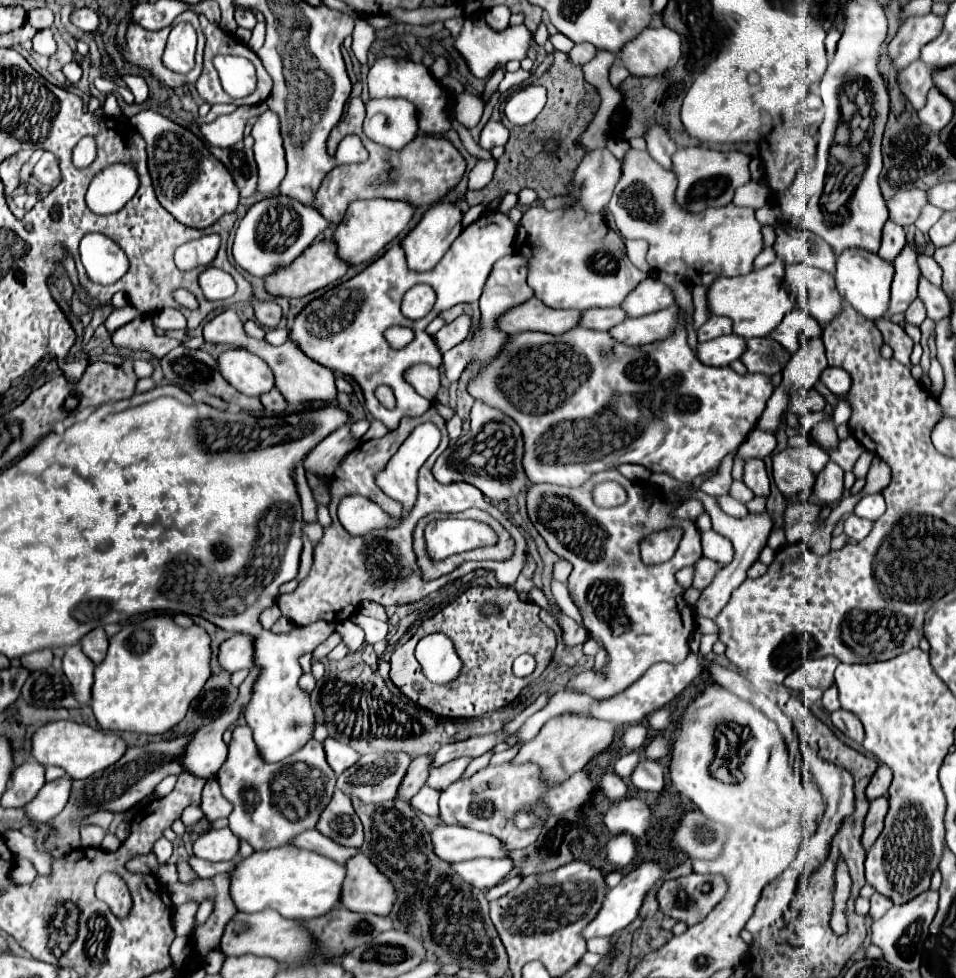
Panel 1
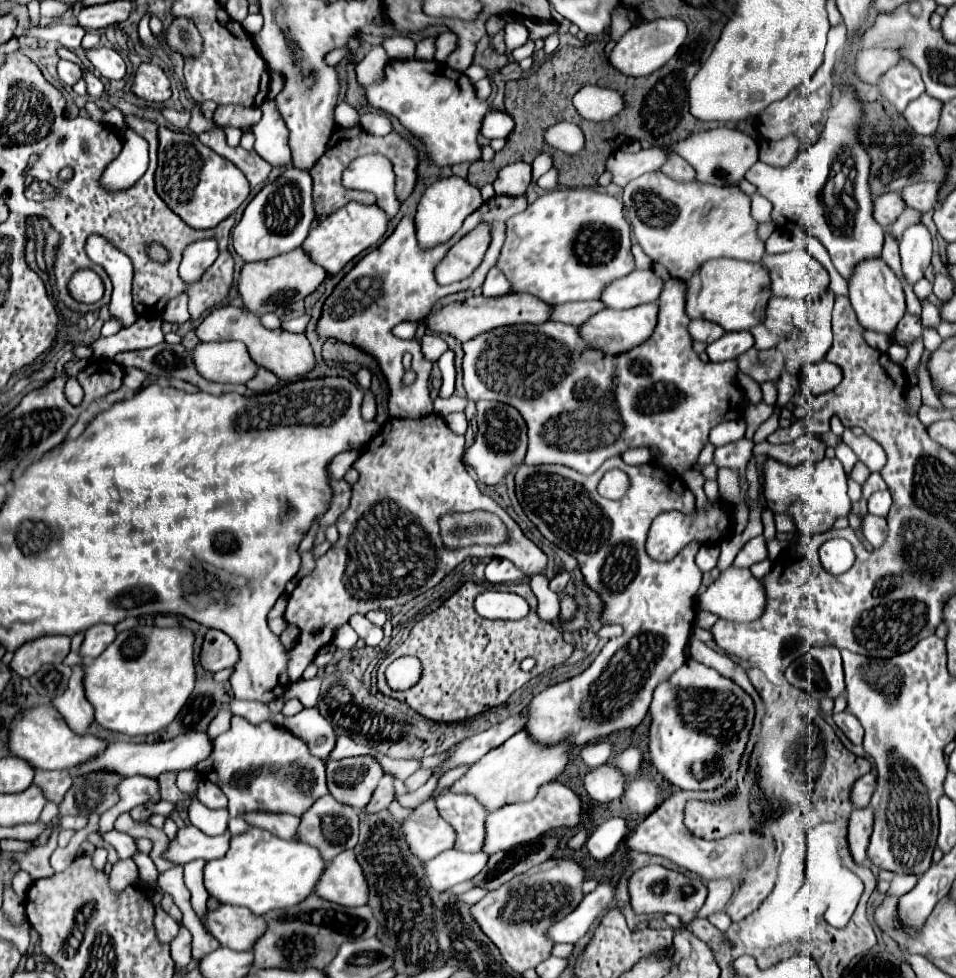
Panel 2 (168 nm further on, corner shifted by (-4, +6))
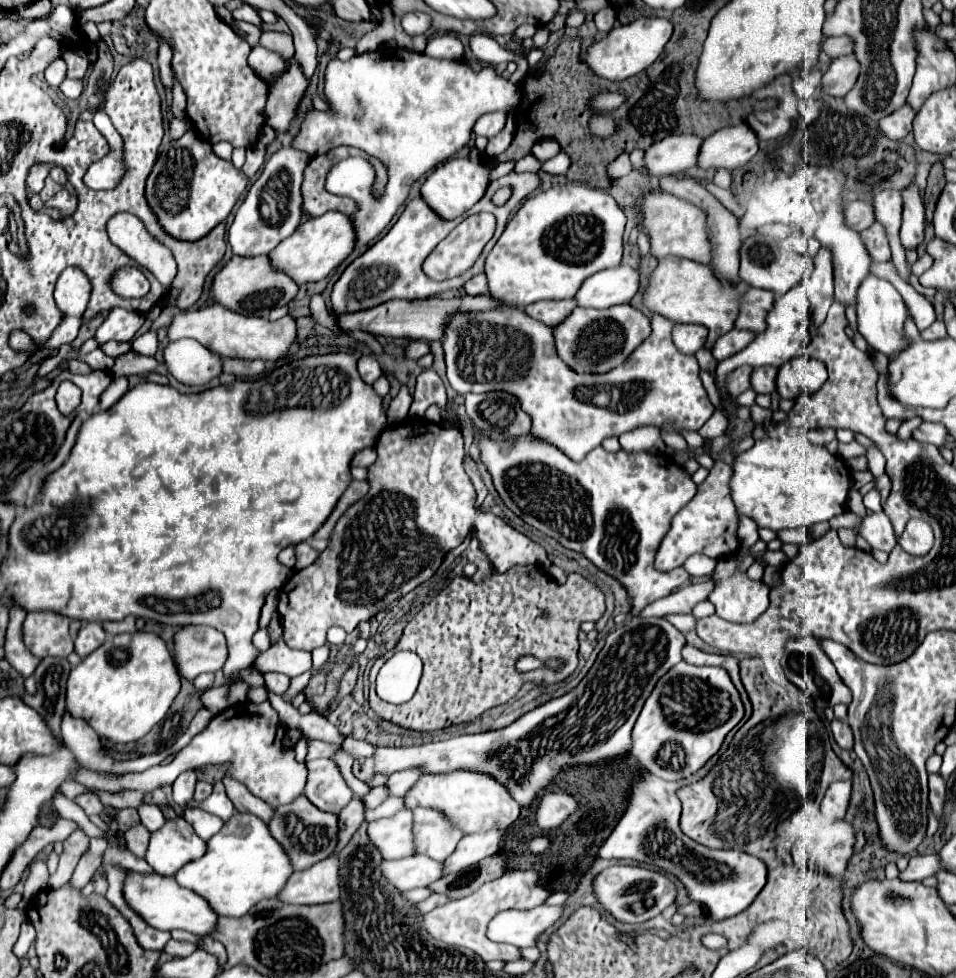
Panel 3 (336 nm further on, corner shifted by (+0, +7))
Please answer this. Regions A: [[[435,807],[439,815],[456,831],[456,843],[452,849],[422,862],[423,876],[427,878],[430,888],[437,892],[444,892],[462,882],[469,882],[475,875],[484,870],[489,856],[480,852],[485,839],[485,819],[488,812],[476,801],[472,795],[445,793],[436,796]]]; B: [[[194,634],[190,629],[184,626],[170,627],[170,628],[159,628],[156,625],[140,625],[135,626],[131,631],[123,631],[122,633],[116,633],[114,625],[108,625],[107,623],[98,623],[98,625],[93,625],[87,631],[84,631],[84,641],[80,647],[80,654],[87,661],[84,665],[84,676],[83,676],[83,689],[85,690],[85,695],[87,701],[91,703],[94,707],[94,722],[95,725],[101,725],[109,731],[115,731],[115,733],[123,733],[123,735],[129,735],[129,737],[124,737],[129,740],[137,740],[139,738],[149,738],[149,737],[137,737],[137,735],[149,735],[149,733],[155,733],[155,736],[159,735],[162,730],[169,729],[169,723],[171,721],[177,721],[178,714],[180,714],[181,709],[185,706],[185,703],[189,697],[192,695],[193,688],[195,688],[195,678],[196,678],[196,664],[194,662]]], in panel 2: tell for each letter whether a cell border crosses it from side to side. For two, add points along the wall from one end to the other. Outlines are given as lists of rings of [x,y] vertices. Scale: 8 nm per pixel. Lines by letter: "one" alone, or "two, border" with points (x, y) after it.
A: two, border (452, 848), (464, 852), (479, 852)
B: two, border (117, 634), (103, 652), (87, 662)

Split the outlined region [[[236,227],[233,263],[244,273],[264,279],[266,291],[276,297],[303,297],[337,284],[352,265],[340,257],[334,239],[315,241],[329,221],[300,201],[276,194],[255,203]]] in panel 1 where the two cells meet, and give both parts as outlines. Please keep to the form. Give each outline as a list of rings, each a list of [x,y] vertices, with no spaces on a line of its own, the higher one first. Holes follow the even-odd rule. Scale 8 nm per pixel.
[[[281,194],[255,203],[244,216],[236,227],[232,261],[244,273],[260,279],[291,265],[329,227],[329,221],[316,208]]]
[[[323,239],[314,241],[291,265],[286,265],[265,277],[264,286],[269,294],[276,297],[301,298],[313,291],[327,289],[337,284],[351,267],[351,263],[340,257],[340,250],[335,240]]]

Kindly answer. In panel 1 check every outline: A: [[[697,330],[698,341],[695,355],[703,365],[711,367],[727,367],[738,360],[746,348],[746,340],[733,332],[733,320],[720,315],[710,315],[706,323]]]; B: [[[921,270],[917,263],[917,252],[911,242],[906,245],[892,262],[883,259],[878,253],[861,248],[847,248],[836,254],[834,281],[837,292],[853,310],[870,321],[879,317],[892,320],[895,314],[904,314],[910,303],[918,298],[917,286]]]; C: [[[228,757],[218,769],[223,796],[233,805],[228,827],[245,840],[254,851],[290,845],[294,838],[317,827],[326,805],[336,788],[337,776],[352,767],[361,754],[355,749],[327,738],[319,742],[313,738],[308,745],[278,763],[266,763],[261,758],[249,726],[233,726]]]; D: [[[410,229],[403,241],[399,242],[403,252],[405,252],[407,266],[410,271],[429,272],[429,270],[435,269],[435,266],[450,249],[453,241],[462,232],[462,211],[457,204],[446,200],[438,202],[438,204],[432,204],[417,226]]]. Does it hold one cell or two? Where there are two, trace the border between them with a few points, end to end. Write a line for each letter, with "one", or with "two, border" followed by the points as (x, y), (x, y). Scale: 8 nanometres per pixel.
A: two, border (733, 334), (722, 334), (699, 342)
B: two, border (892, 262), (894, 272), (889, 285), (889, 300), (887, 308), (883, 313), (884, 315)
C: two, border (324, 742), (325, 757), (336, 776)
D: one

